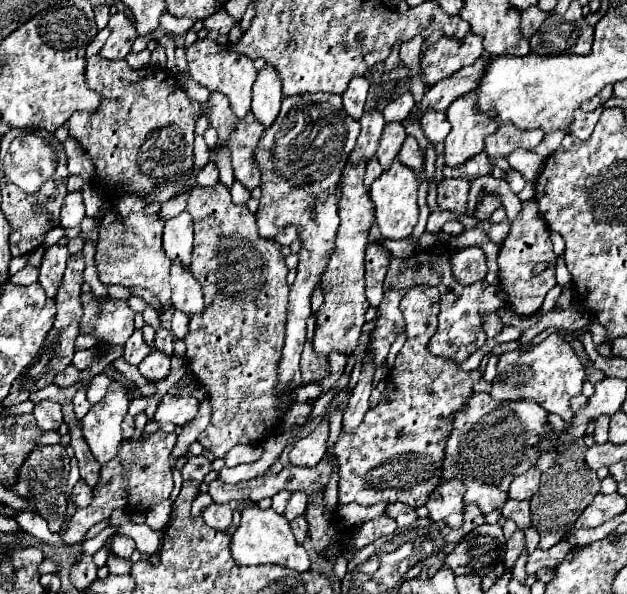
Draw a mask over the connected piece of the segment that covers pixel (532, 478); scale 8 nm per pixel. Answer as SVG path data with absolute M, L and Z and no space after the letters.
M530 468L528 472L524 472L522 476L516 476L510 484L508 496L516 498L516 500L530 500L540 484L540 470L538 468Z

